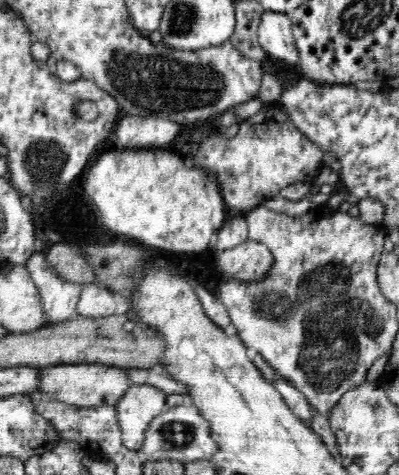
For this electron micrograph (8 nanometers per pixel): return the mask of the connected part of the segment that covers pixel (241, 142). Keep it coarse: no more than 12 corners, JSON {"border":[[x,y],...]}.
{"border":[[266,103],[232,139],[202,136],[193,162],[227,211],[312,185],[324,151]]}

